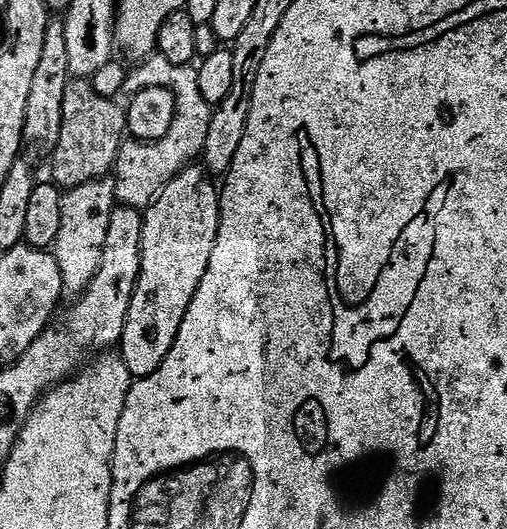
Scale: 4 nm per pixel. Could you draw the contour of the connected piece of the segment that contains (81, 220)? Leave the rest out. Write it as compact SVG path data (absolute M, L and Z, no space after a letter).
M110 176L84 182L63 193L64 216L60 220L60 236L56 236L52 253L60 264L62 289L67 295L81 294L96 274L104 252L104 240L108 236L108 220L112 220L115 205L114 180Z

